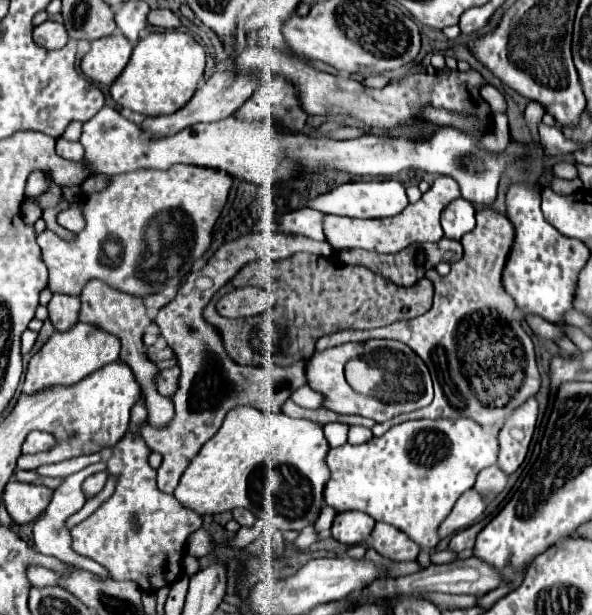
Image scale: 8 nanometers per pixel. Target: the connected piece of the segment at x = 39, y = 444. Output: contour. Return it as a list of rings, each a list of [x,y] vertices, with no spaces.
[[[32,430],[26,436],[26,442],[22,446],[24,454],[34,454],[34,452],[42,452],[42,450],[50,450],[58,440],[54,440],[54,436],[50,436],[50,432],[40,432],[40,430]]]

